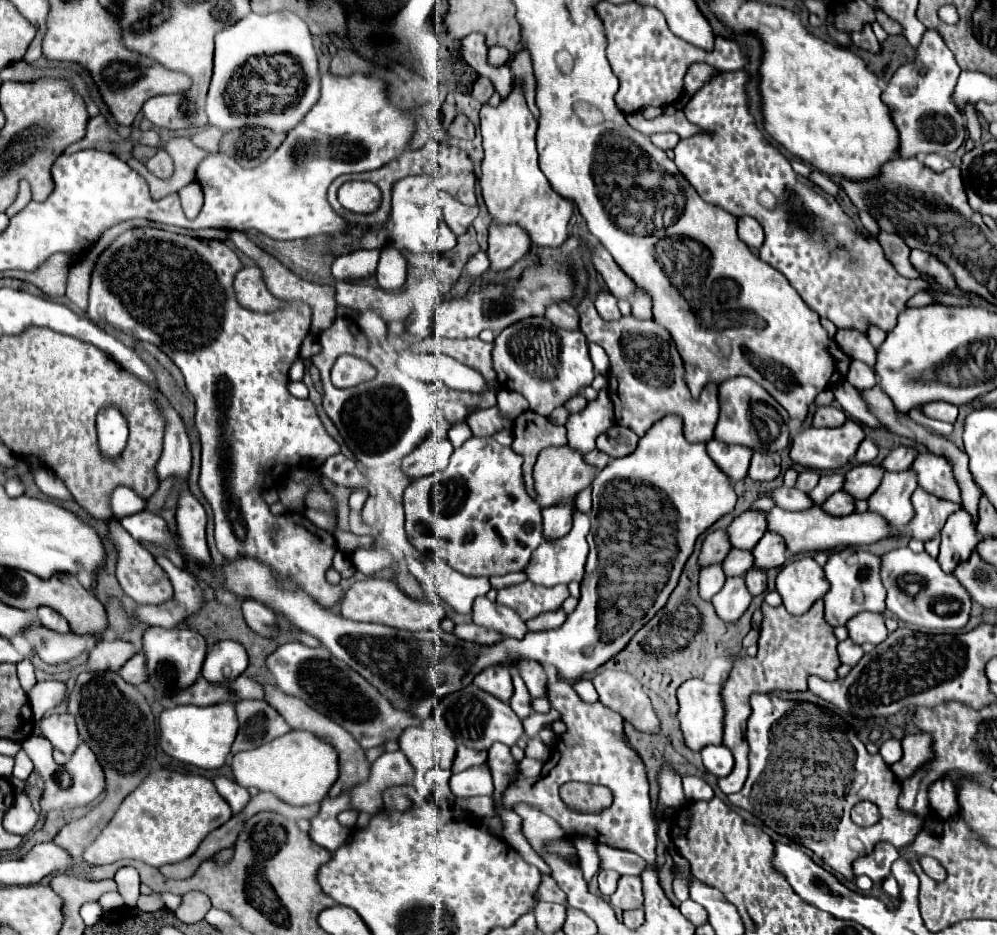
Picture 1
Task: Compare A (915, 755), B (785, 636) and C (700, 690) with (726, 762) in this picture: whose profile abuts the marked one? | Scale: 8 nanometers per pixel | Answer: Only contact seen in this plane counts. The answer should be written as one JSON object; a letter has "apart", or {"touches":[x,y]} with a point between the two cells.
{"A":"apart","B":{"touches":[733,760]},"C":{"touches":[710,744]}}

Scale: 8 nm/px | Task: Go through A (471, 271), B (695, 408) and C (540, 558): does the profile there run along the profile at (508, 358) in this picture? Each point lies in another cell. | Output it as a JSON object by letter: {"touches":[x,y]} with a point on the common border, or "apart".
{"A":"apart","B":{"touches":[584,335]},"C":"apart"}

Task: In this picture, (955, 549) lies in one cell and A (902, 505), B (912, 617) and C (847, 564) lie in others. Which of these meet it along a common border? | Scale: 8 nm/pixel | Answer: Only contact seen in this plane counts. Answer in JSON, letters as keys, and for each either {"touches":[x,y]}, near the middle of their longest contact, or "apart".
{"A":"apart","B":{"touches":[941,568]},"C":"apart"}

